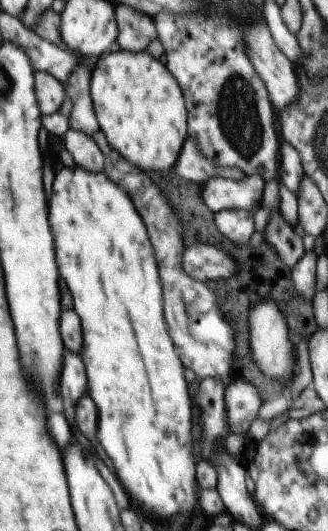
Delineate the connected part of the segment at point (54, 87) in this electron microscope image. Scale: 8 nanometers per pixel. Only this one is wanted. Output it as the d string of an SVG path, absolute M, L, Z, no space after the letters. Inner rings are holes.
M34 72L34 92L43 116L58 113L65 101L66 91L62 83L45 72Z

